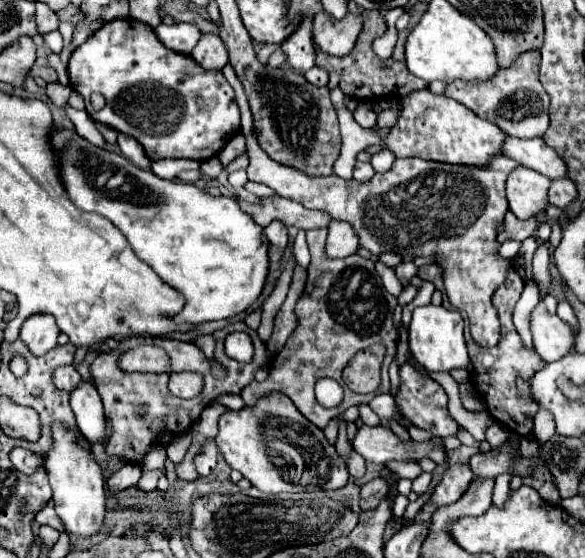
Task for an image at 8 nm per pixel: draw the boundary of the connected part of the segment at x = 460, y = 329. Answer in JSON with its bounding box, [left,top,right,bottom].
[408,305,470,371]

